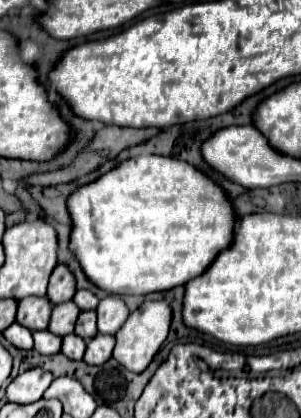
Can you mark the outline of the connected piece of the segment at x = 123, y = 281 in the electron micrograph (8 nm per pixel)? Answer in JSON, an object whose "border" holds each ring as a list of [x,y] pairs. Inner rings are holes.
{"border":[[[139,155],[119,163],[99,179],[77,187],[65,205],[71,217],[71,255],[93,285],[115,295],[147,295],[185,285],[209,267],[219,249],[231,243],[235,225],[235,213],[221,187],[193,165],[159,155]]]}

